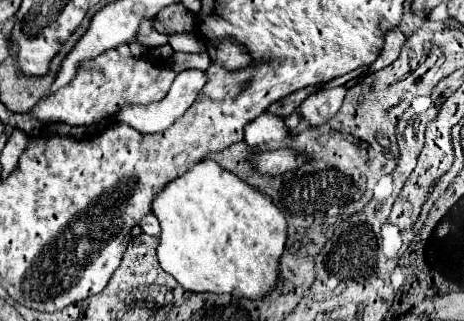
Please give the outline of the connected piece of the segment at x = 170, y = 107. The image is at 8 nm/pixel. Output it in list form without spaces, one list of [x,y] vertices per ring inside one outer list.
[[[185,69],[181,73],[177,73],[167,97],[159,103],[147,103],[147,105],[127,105],[123,107],[117,115],[111,115],[109,121],[113,123],[125,123],[125,125],[131,125],[133,129],[137,129],[139,133],[159,133],[159,131],[165,131],[169,125],[175,123],[177,117],[181,117],[193,103],[195,103],[195,97],[199,95],[199,89],[207,83],[207,71],[201,71],[201,69]]]

